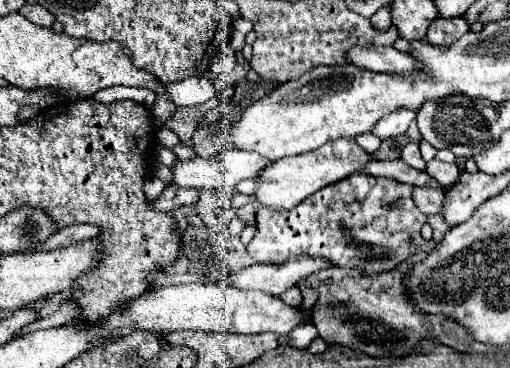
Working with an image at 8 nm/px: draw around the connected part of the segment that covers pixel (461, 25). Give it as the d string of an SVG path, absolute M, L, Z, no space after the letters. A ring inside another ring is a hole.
M436 18L426 34L426 40L444 48L462 38L470 26L464 22L464 18Z

